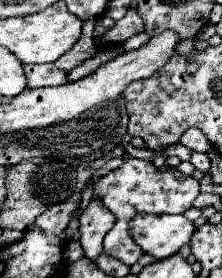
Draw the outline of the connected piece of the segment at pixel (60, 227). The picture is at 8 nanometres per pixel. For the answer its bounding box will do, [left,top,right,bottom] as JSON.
[35,194,79,234]

